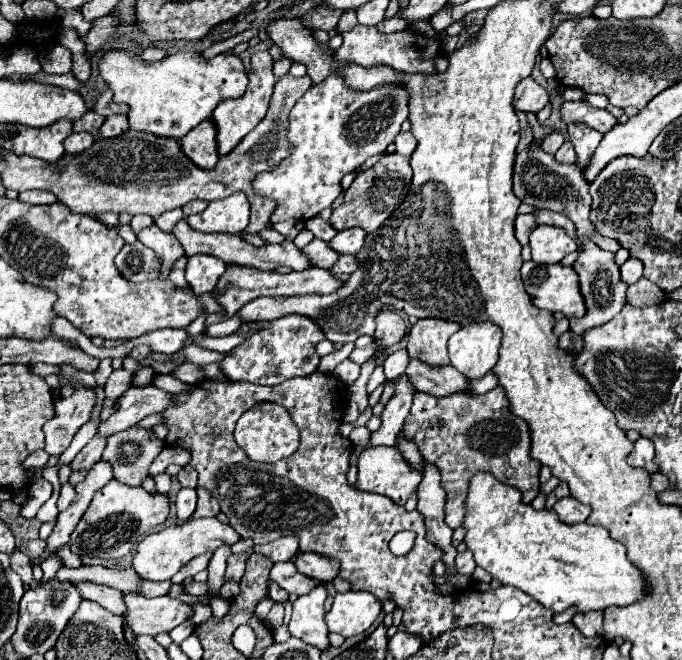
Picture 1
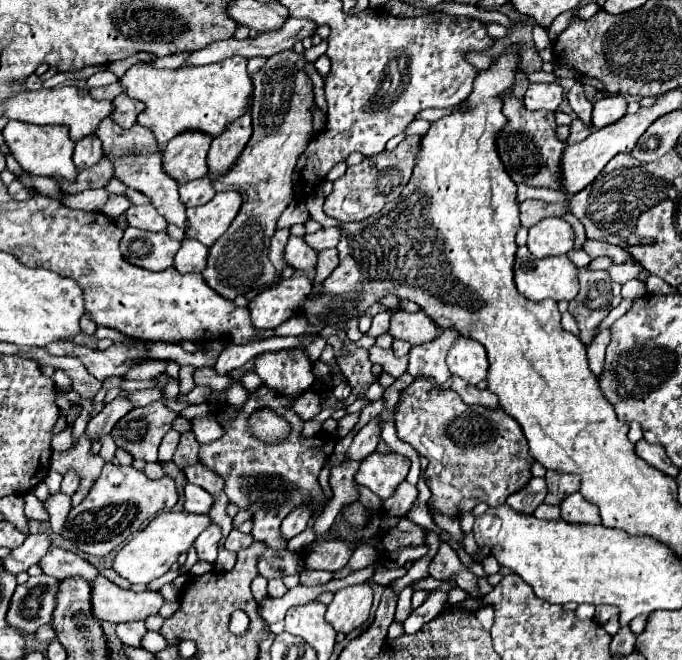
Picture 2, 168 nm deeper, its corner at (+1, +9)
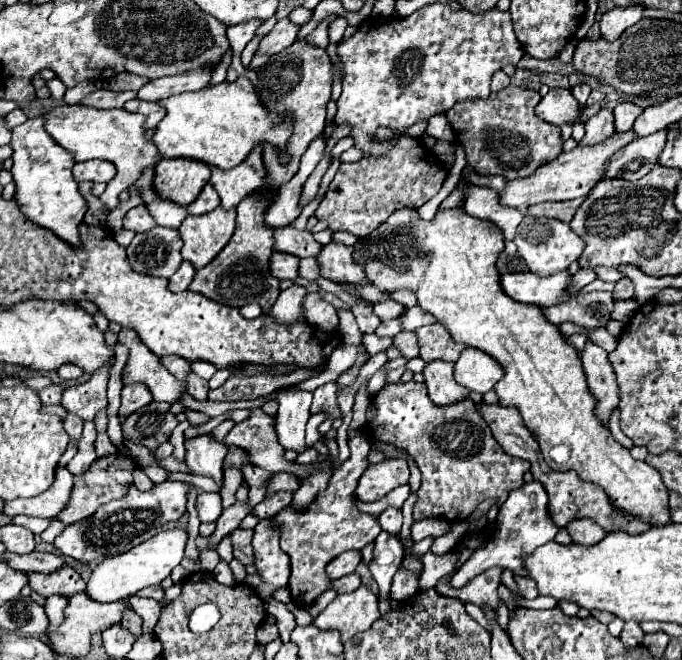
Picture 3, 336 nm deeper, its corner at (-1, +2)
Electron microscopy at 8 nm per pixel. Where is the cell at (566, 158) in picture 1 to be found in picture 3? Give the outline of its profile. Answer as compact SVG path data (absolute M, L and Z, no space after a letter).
M602 108L598 114L588 118L584 126L586 126L586 136L584 136L582 144L598 144L616 132L614 114L608 108Z

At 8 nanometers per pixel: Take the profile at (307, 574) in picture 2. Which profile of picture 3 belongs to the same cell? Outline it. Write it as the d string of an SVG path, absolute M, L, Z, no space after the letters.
M354 572L354 574L348 574L348 576L342 576L338 580L334 580L334 590L338 594L344 594L344 592L354 592L358 586L360 586L360 576Z

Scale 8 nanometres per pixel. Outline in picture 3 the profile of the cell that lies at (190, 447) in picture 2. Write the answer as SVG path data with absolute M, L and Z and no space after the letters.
M190 372L190 374L188 374L186 384L188 384L188 394L190 394L190 396L194 396L196 400L206 400L208 390L210 390L206 380L202 380L200 376L196 376L194 372Z

